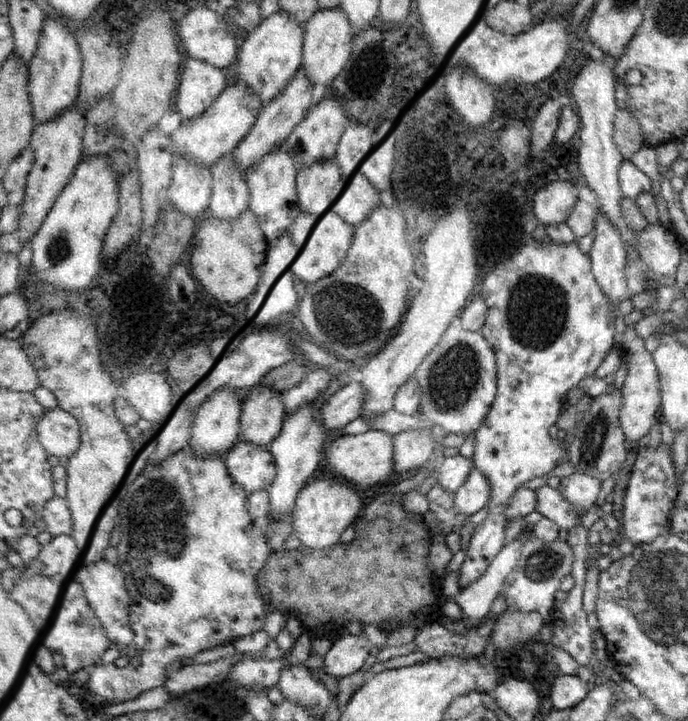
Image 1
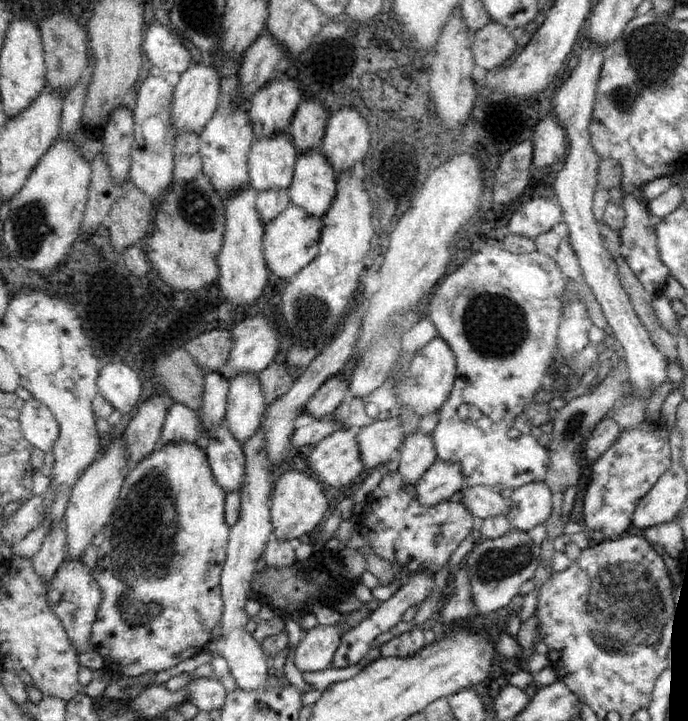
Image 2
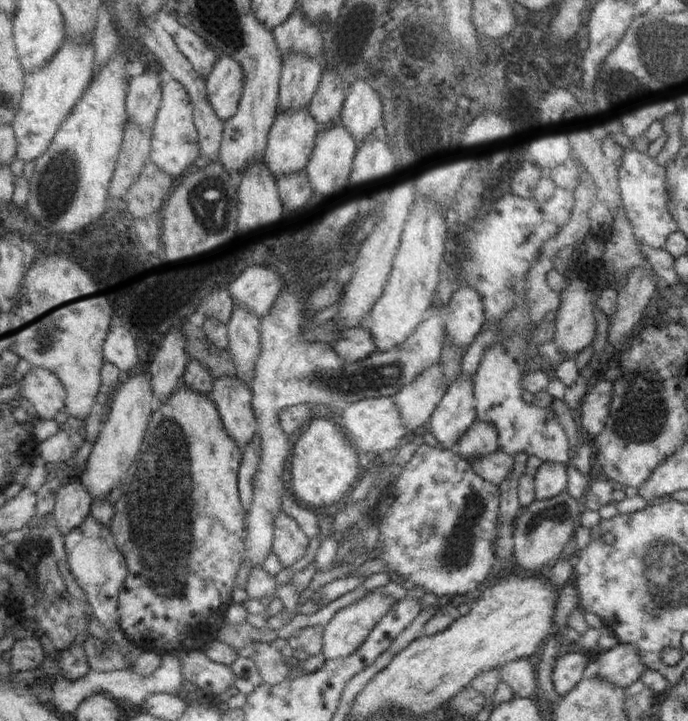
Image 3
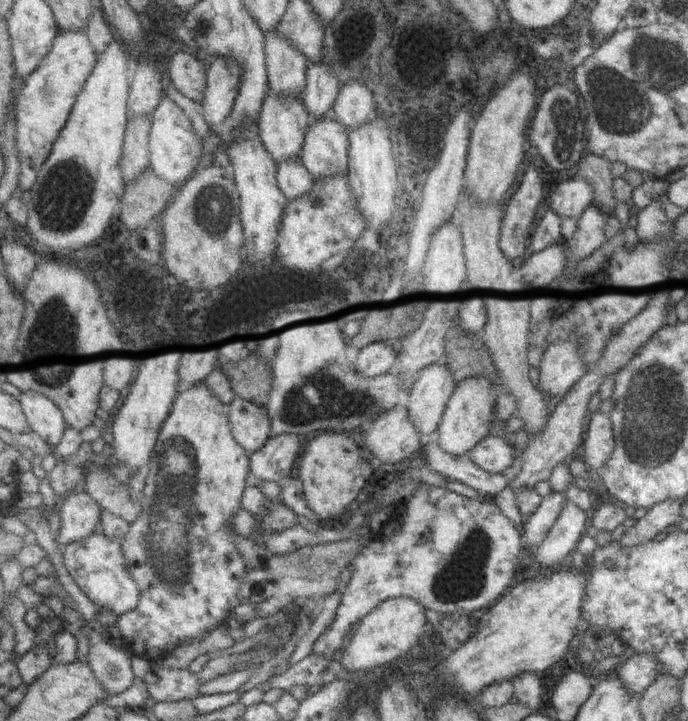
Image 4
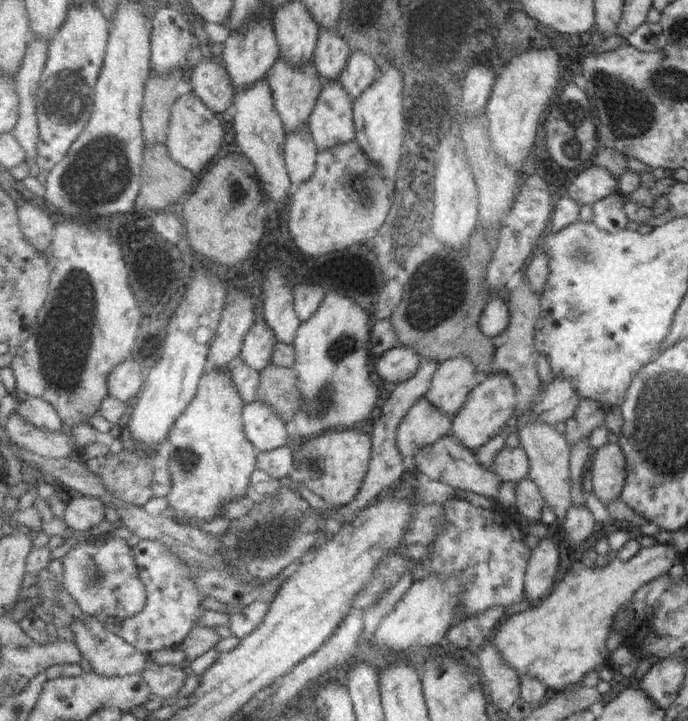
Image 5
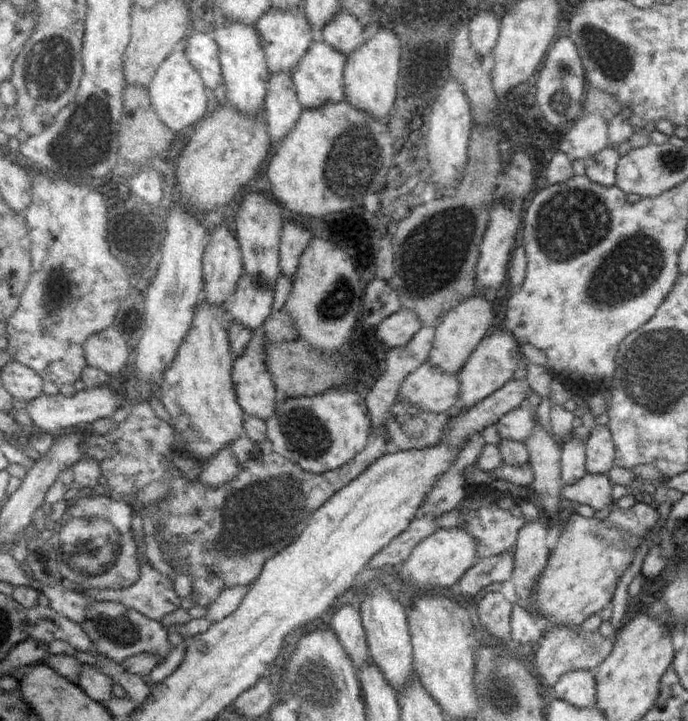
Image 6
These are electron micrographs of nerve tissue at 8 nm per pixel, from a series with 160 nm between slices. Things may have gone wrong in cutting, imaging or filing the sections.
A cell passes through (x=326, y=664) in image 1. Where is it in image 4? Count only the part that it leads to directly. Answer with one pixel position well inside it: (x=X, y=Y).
(x=395, y=628)

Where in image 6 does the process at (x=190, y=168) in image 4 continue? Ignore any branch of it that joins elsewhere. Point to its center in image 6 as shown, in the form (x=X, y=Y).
(x=179, y=94)

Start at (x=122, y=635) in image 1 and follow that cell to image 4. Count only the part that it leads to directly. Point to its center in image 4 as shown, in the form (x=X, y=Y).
(x=99, y=567)

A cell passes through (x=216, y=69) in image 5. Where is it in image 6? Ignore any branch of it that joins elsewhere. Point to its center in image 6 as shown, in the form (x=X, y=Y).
(x=203, y=51)

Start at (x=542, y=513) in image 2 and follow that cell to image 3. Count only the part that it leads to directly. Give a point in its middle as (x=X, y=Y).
(x=550, y=480)

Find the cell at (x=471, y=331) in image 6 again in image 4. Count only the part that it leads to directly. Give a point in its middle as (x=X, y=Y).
(x=429, y=400)

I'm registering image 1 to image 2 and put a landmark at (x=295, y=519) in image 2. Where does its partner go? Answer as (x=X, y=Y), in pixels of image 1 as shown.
(x=337, y=507)

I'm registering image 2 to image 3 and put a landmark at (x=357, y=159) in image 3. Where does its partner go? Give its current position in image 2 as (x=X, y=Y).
(x=338, y=160)

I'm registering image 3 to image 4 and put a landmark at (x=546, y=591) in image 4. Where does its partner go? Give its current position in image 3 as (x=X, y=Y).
(x=544, y=569)

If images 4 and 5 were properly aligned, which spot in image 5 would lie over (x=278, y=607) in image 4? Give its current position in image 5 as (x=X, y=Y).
(x=284, y=611)

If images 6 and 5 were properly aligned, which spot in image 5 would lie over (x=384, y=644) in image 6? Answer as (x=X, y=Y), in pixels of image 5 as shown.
(x=394, y=678)

